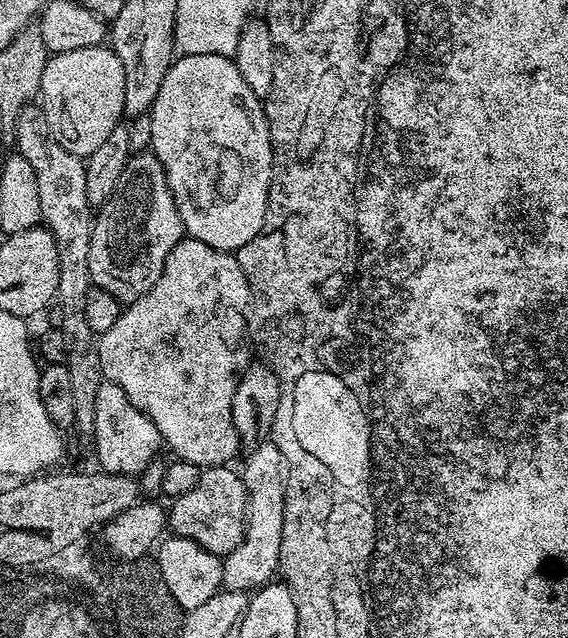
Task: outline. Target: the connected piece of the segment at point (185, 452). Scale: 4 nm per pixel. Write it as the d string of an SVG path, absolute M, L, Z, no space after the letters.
M186 235L172 247L160 279L144 296L125 306L116 323L97 338L103 378L120 387L132 404L152 419L165 448L167 445L177 460L196 463L199 470L233 462L240 450L232 423L232 395L236 395L238 379L252 361L246 350L244 310L249 304L248 279L237 256Z

